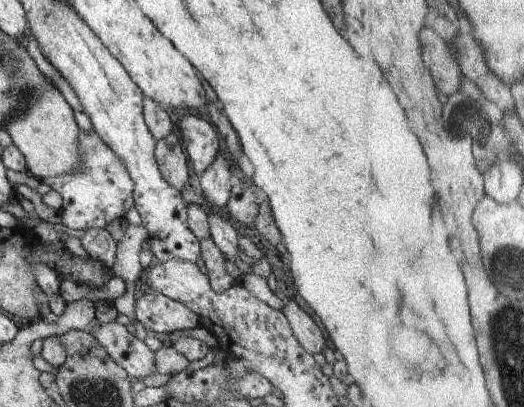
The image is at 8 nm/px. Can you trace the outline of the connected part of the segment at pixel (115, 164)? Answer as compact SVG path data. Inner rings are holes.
M94 129L88 132L80 131L78 153L78 171L72 171L72 175L44 177L41 182L50 185L52 190L62 196L60 215L64 227L78 231L106 230L112 221L124 218L124 215L135 207L134 183L120 157L100 139Z

